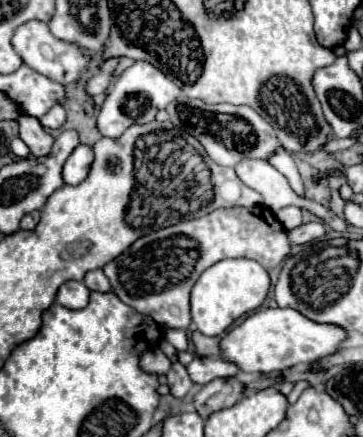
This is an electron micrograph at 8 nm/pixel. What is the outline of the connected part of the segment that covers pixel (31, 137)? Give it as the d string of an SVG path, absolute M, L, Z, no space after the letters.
M21 114L17 118L17 122L19 122L19 138L29 146L31 154L45 156L51 150L51 146L55 144L55 138L43 130L43 126L39 124L37 118Z

